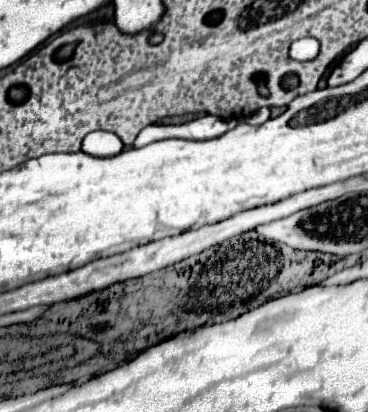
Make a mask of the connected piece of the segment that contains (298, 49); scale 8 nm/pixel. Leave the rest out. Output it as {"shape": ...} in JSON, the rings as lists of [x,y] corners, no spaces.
{"shape":[[[312,37],[298,39],[290,47],[290,57],[296,61],[312,61],[314,57],[318,57],[318,53],[320,53],[320,43],[318,39]]]}

